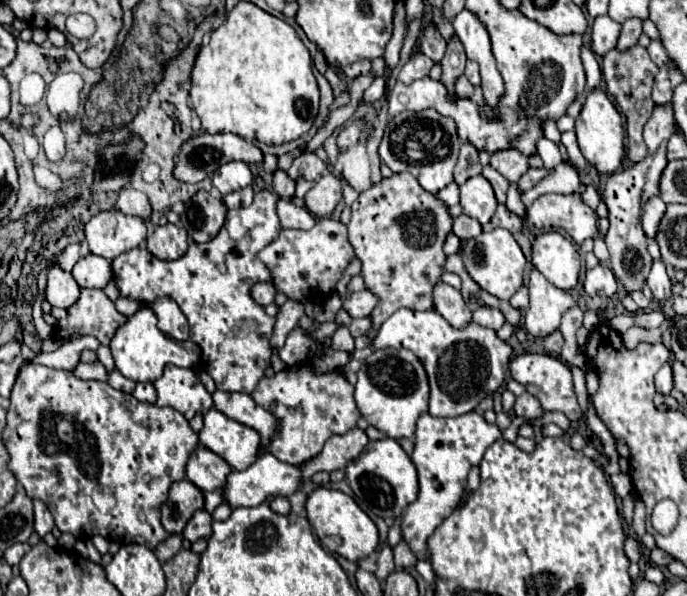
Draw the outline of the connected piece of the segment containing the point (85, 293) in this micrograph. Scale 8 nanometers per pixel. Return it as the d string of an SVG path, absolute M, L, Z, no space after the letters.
M82 289L80 299L68 309L66 319L58 321L54 333L56 337L70 335L72 339L78 339L80 335L94 335L100 343L108 345L118 325L124 323L126 317L116 311L114 303L102 289Z

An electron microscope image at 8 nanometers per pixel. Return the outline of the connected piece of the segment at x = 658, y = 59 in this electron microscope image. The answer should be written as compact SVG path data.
M652 41L652 43L648 45L648 53L650 53L650 57L652 57L652 61L654 61L656 65L664 65L664 63L668 61L666 49L664 49L664 45L662 45L660 41Z

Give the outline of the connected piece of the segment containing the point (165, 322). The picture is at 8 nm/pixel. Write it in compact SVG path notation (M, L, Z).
M162 297L158 301L154 301L152 311L158 317L158 327L168 333L170 337L178 339L178 341L186 341L188 339L188 321L184 317L184 313L178 309L178 305L174 301L170 301L168 297Z

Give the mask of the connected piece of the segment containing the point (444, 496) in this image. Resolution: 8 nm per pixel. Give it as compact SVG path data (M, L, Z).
M470 411L462 417L432 417L426 413L418 419L412 461L418 471L420 493L418 499L406 507L402 521L404 541L416 553L416 557L426 557L426 539L458 505L466 489L468 469L472 465L478 465L484 451L500 437L502 431L498 429L498 425L488 423L476 411Z

